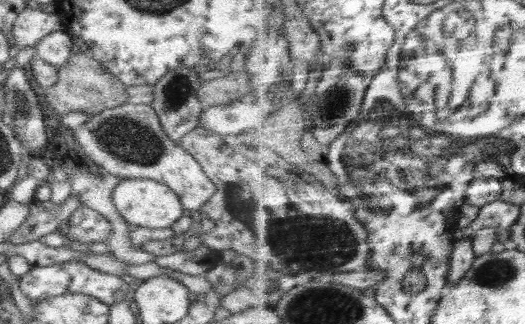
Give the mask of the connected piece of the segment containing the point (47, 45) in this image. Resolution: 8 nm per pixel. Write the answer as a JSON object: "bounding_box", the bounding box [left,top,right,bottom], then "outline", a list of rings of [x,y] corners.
{"bounding_box":[35,29,76,69],"outline":[[[65,29],[50,32],[38,42],[35,48],[35,56],[55,66],[56,69],[62,68],[76,49],[71,38],[65,33]]]}

